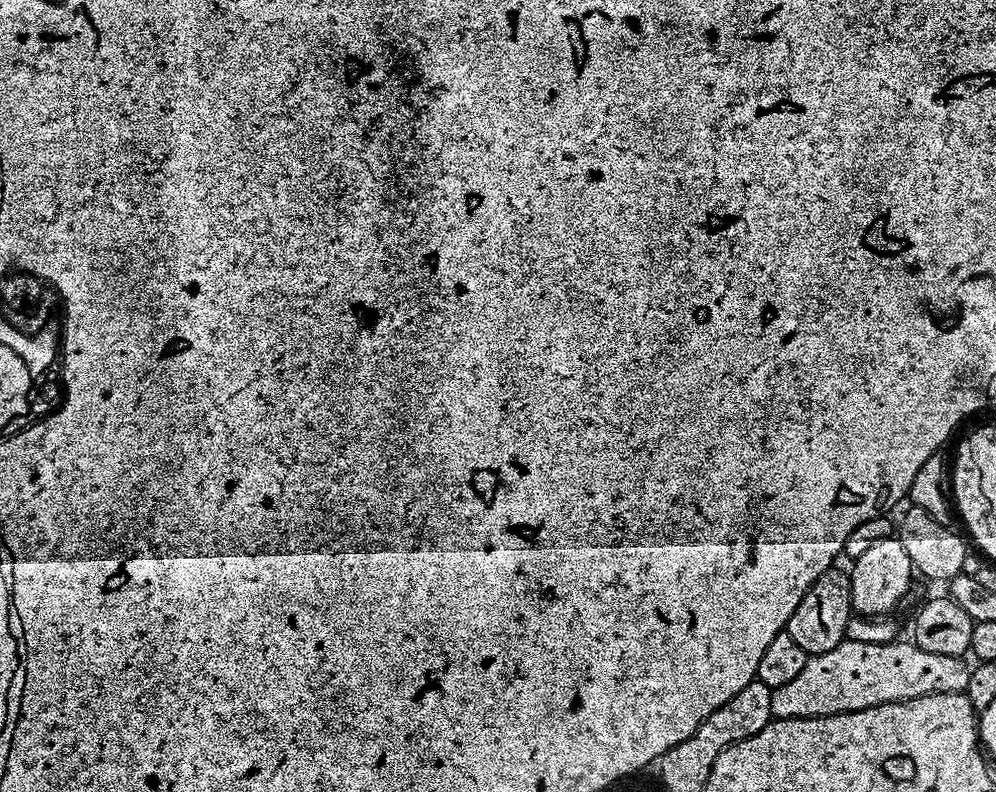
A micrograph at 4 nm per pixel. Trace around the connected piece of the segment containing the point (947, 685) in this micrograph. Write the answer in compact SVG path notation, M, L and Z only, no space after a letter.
M903 638L891 640L889 644L874 642L854 642L845 639L834 650L826 650L817 656L809 655L806 666L786 686L772 689L772 714L775 719L814 718L830 714L846 714L854 710L866 710L874 706L882 706L890 702L902 702L922 698L930 694L946 694L947 692L967 693L972 668L964 656L950 654L930 654L930 650L922 650L914 642Z

